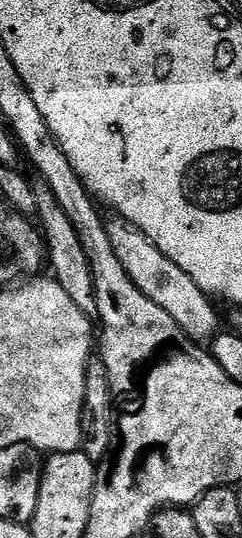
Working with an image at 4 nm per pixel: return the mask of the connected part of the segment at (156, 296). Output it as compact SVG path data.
M112 217L107 220L106 226L110 245L114 245L114 253L118 253L118 261L122 261L122 269L126 269L130 281L134 281L134 285L138 285L138 289L142 289L150 301L162 305L162 309L166 309L166 313L178 321L178 329L182 329L182 333L189 335L195 343L207 344L222 327L222 315L220 319L212 305L213 296L207 295L198 281L186 273L186 269L178 269L178 265L174 265L174 261L170 261L170 257L155 247L133 223Z

